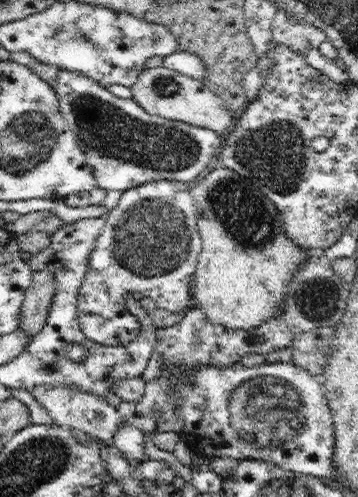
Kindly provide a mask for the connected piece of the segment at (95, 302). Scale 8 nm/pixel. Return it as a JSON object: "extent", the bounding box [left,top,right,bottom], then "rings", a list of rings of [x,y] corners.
{"extent":[77,180,202,345],"rings":[[[157,180],[150,181],[146,184],[142,184],[137,187],[127,188],[119,198],[117,206],[114,211],[110,211],[105,216],[105,225],[102,227],[98,238],[96,239],[94,248],[89,254],[88,272],[82,280],[82,286],[80,286],[77,294],[77,318],[79,319],[79,325],[82,332],[94,342],[103,345],[127,345],[137,337],[139,333],[140,321],[132,314],[128,309],[128,301],[126,293],[133,293],[134,291],[140,292],[142,296],[148,296],[153,298],[157,304],[157,310],[166,313],[188,311],[192,305],[191,286],[193,280],[193,273],[196,270],[197,258],[200,252],[202,252],[202,241],[198,232],[197,218],[195,216],[196,206],[194,206],[194,200],[190,196],[190,186],[180,182],[179,180]]]}

